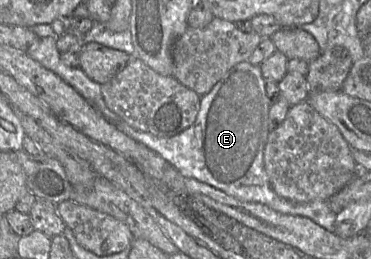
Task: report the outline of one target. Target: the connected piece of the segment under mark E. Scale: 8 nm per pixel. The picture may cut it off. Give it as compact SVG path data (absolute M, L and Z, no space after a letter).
M57 36L39 38L26 52L33 60L76 89L117 129L157 152L183 176L206 183L238 200L261 203L282 214L309 218L334 233L337 214L331 210L327 201L293 203L278 196L271 187L264 167L264 148L270 133L271 103L266 95L266 80L260 66L253 66L248 61L233 66L209 93L201 96L197 118L189 128L172 137L160 138L137 130L113 112L104 100L101 84L90 79L81 67L69 67L61 61L56 40Z

